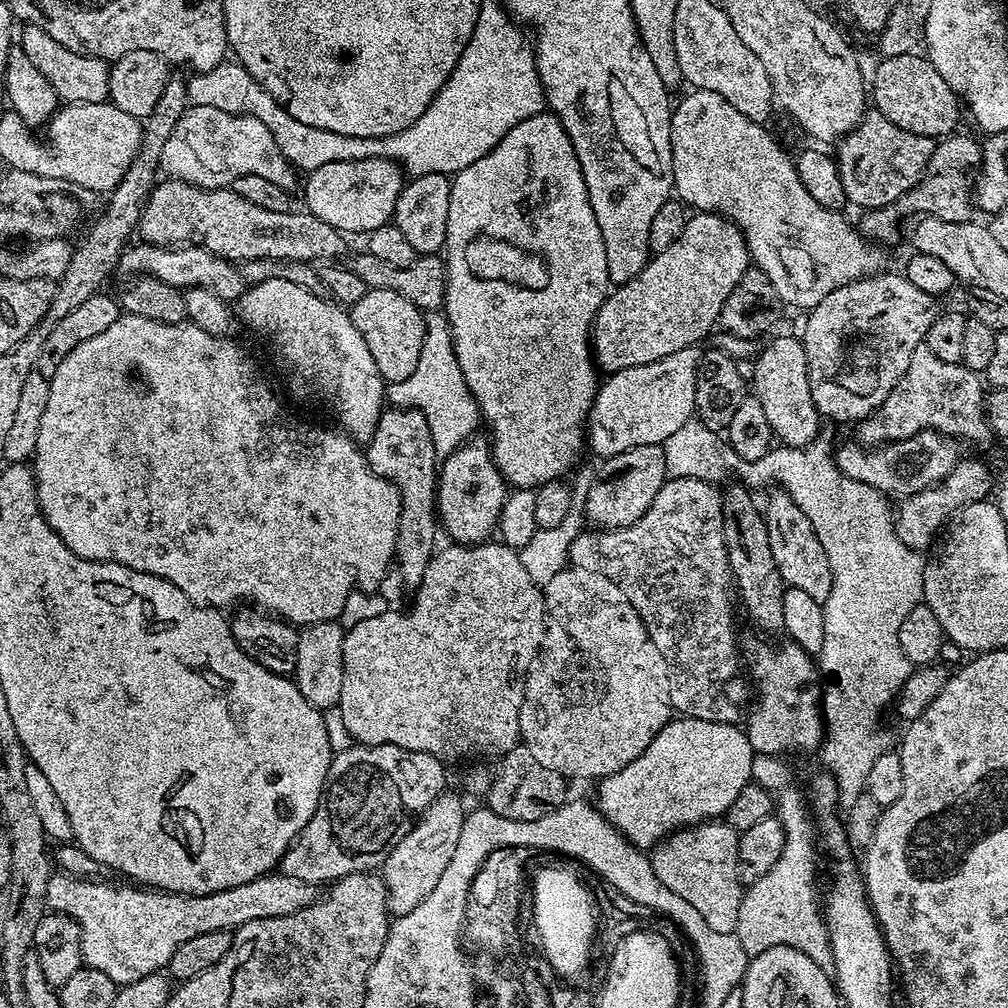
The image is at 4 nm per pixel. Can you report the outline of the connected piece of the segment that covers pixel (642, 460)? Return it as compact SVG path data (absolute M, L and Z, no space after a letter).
M655 446L628 449L605 459L600 465L601 476L588 485L584 503L585 521L600 530L625 528L638 522L638 518L642 518L642 514L650 510L650 502L658 498L658 490L662 490L667 477L662 448Z

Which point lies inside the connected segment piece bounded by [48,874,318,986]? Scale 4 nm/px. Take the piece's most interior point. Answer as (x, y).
(128, 934)

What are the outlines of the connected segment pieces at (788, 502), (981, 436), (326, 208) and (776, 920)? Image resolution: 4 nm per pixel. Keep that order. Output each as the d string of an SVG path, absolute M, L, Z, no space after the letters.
M772 490L768 501L762 504L764 525L770 534L770 554L774 554L774 566L778 566L778 574L790 588L802 590L810 594L810 598L825 601L830 595L831 570L822 543L814 532L806 514L794 504L794 500L783 490Z
M920 344L910 354L910 366L906 370L904 377L890 390L886 402L876 409L871 416L859 421L860 436L859 443L865 446L883 446L889 442L906 440L919 432L929 430L940 433L941 436L955 438L957 441L963 440L984 440L990 436L988 426L988 414L986 411L986 388L982 383L981 377L977 373L971 372L965 364L951 364L942 362L930 350L930 346Z
M362 158L354 162L326 162L326 166L307 173L305 180L303 207L314 218L334 226L341 234L367 234L393 219L406 176L395 160Z
M775 797L774 815L784 831L782 854L766 874L755 877L744 889L742 906L738 910L738 922L742 936L743 951L749 957L762 954L762 950L770 950L776 944L785 944L794 950L806 954L806 958L814 958L814 962L828 966L832 962L832 947L828 937L828 927L824 925L821 897L816 897L816 836L812 833L812 820L808 817L809 805L796 804L796 800L782 800Z

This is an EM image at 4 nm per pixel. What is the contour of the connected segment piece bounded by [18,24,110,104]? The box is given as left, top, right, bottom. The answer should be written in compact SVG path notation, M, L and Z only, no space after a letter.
M24 24L18 32L18 47L26 50L26 58L30 58L30 66L54 86L57 97L64 104L102 104L108 100L110 90L110 64L102 58L94 58L86 54L78 54L62 42L50 38L42 26Z

